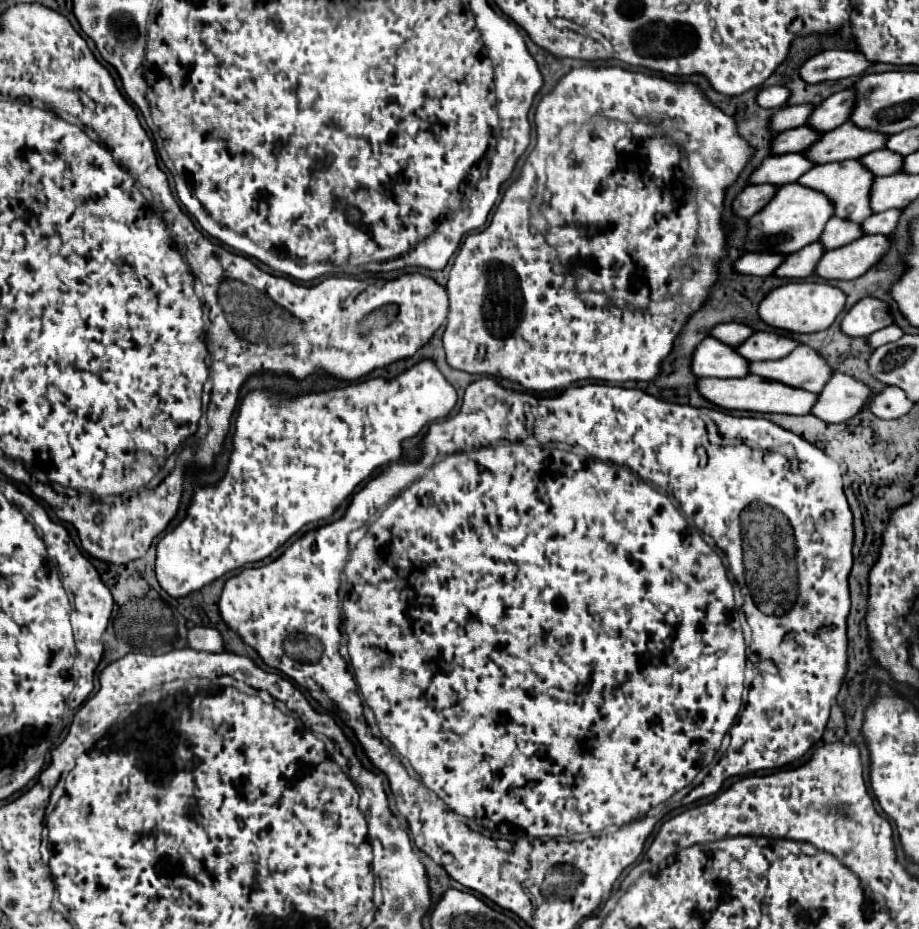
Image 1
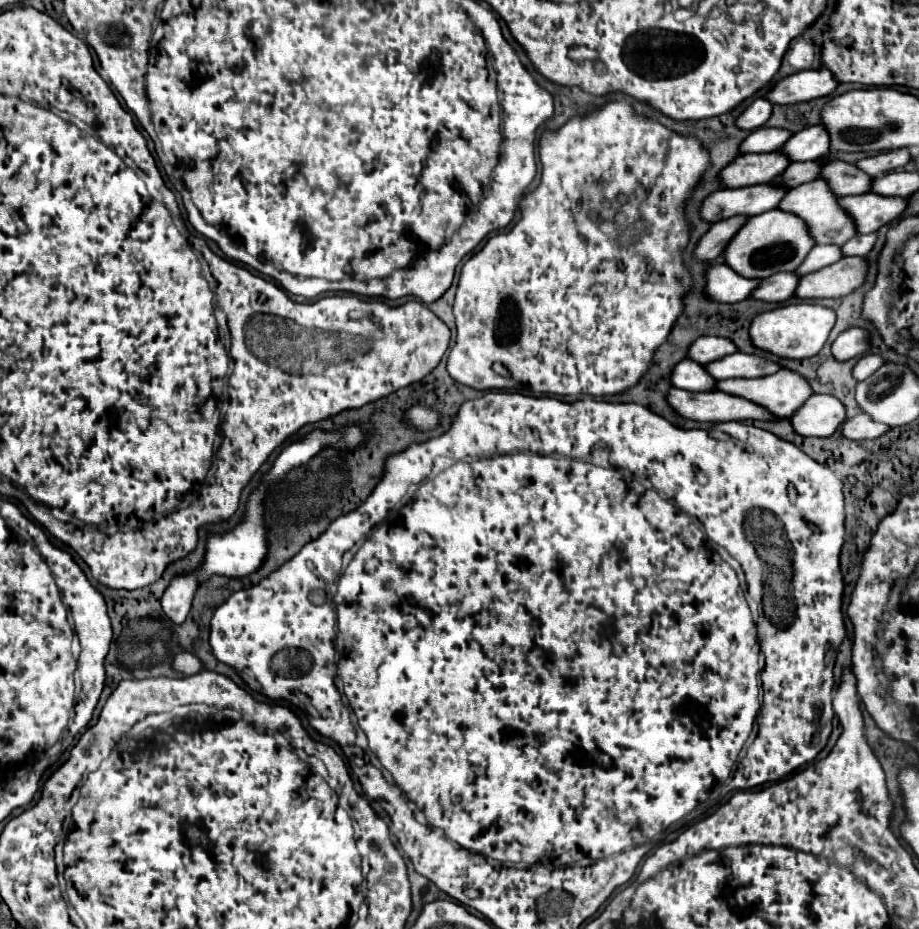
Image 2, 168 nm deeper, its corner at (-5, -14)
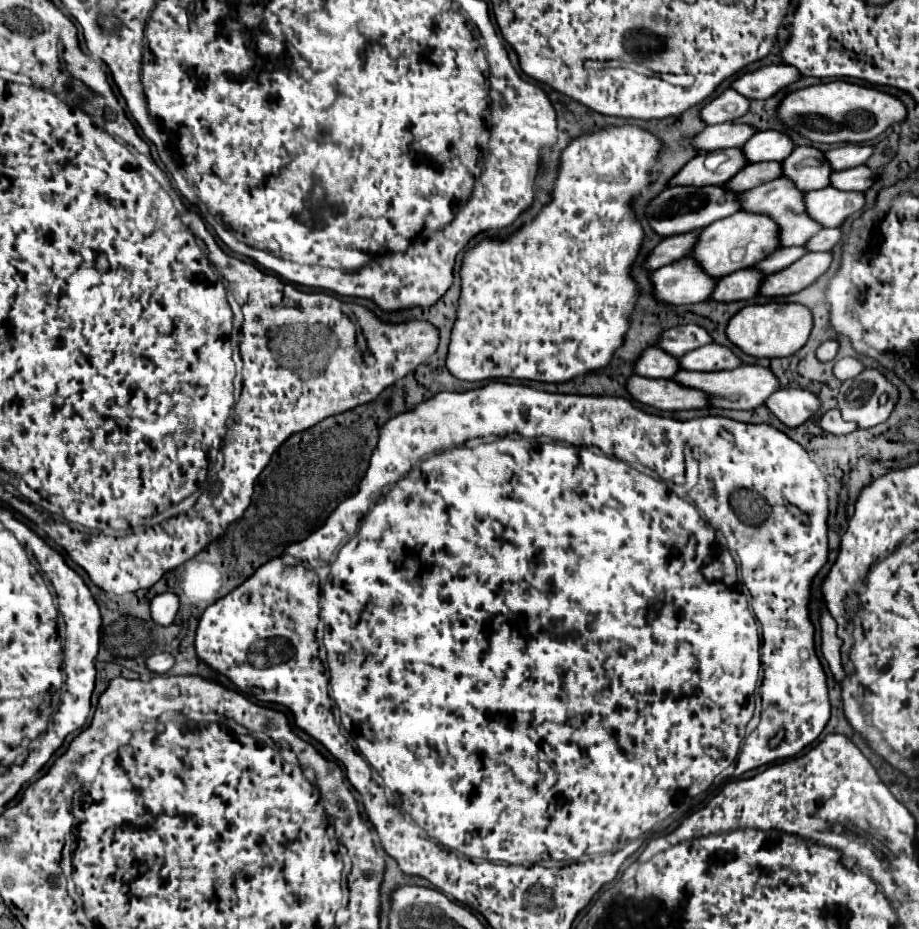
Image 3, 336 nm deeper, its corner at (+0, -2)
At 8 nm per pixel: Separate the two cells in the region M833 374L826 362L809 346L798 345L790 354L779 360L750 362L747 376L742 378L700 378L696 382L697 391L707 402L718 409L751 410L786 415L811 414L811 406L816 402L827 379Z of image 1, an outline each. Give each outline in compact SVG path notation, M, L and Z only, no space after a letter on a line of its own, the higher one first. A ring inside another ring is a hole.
M806 345L796 346L779 360L750 362L747 367L747 375L816 394L822 392L822 387L832 374L833 370L819 354Z
M747 375L742 378L700 378L696 382L697 391L707 402L711 402L718 409L751 410L752 412L769 412L786 415L811 414L811 406L816 402L819 394L807 390L794 389L782 383L767 381L765 378Z

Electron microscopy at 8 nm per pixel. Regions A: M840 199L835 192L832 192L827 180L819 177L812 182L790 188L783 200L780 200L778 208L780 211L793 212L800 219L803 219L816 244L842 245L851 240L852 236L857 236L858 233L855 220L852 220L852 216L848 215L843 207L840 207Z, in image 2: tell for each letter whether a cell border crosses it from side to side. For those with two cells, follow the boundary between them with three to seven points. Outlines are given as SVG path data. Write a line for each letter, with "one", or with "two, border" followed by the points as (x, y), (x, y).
A: one

